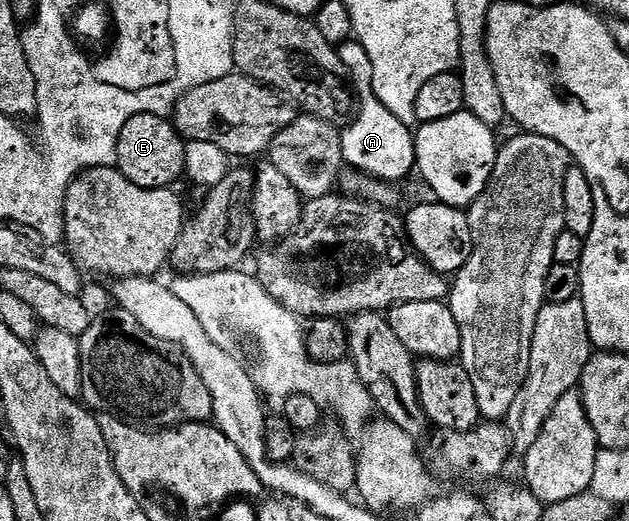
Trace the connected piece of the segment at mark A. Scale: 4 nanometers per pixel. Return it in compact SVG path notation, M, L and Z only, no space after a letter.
M347 41L340 44L338 54L345 72L359 92L358 110L340 132L345 164L353 171L362 171L384 183L399 184L399 179L404 179L411 171L413 174L417 170L413 128L402 125L402 121L398 121L398 117L394 117L394 113L390 113L390 109L386 109L386 105L382 105L382 101L378 101L378 97L372 92L374 65L370 61L370 53L366 53L360 42Z

